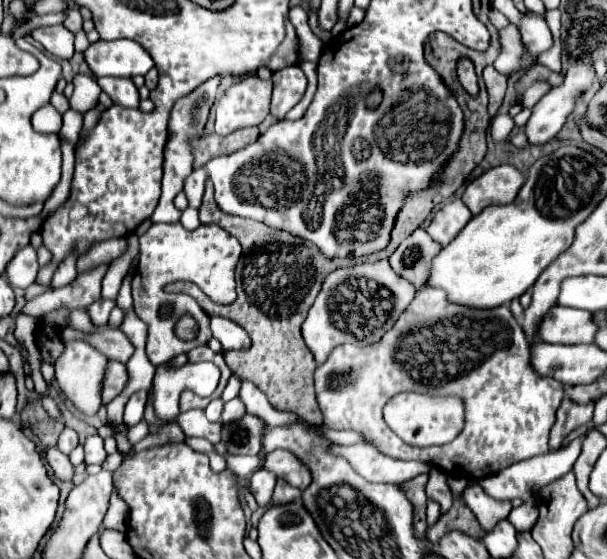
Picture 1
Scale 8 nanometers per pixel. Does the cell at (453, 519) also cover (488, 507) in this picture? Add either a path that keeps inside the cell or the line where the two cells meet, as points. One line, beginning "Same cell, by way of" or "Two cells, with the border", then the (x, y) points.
Two cells, with the border (467, 483), (466, 489), (462, 492), (462, 498), (487, 533)

